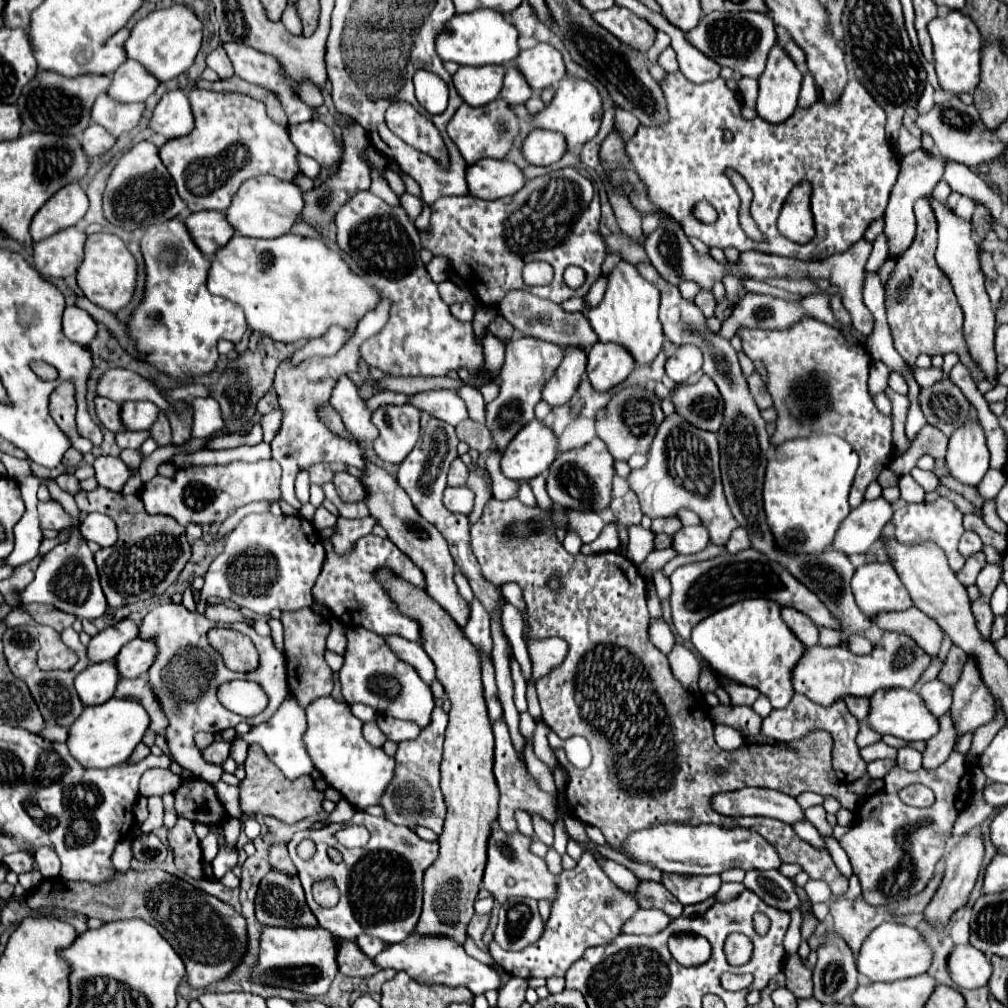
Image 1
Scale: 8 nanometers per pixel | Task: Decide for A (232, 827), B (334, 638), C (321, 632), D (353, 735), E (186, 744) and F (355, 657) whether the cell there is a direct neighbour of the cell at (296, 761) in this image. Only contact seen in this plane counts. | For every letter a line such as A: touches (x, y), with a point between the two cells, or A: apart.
A: apart
B: apart
C: touches (297, 699)
D: touches (304, 741)
E: touches (274, 711)
F: apart

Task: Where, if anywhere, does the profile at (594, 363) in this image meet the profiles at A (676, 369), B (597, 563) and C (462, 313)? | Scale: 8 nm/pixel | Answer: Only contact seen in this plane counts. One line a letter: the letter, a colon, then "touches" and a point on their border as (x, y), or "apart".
A: apart
B: apart
C: apart

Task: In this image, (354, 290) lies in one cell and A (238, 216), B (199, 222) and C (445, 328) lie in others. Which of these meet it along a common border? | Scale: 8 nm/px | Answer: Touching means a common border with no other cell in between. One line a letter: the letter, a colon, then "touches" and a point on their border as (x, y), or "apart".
A: touches (259, 237)
B: touches (222, 247)
C: touches (371, 283)

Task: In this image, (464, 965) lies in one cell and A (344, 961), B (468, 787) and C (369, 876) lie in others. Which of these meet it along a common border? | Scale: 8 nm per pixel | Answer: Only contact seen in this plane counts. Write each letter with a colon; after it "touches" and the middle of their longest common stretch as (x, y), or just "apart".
A: touches (376, 963)
B: touches (439, 935)
C: touches (402, 941)

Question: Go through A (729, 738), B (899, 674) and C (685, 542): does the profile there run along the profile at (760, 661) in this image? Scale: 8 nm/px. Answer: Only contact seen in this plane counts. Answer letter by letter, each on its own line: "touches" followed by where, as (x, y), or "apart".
A: apart
B: touches (794, 669)
C: apart

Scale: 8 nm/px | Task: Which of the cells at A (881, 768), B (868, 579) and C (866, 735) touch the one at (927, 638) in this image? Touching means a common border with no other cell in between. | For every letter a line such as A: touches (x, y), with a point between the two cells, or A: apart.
A: apart
B: touches (891, 610)
C: apart

